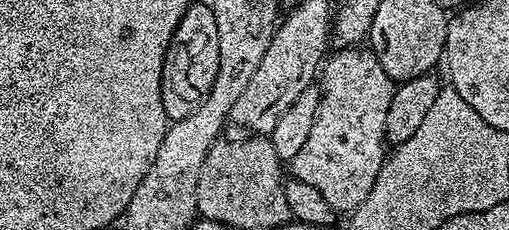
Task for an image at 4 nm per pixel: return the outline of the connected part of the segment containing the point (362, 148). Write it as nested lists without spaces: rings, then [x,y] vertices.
[[[344,46],[327,57],[322,68],[324,88],[320,92],[320,104],[302,151],[322,152],[322,156],[332,152],[334,174],[344,174],[346,170],[346,174],[372,176],[376,180],[386,159],[386,110],[390,110],[394,82],[382,70],[376,55],[367,47],[360,47],[364,46]]]

